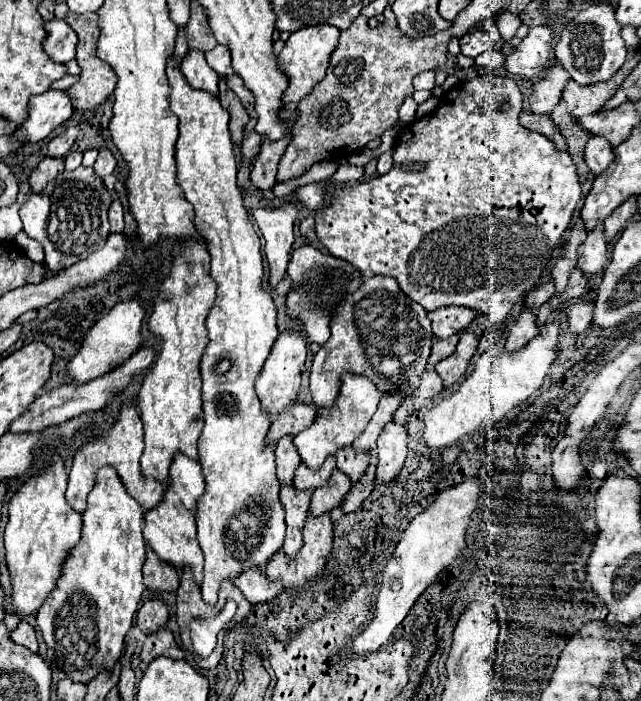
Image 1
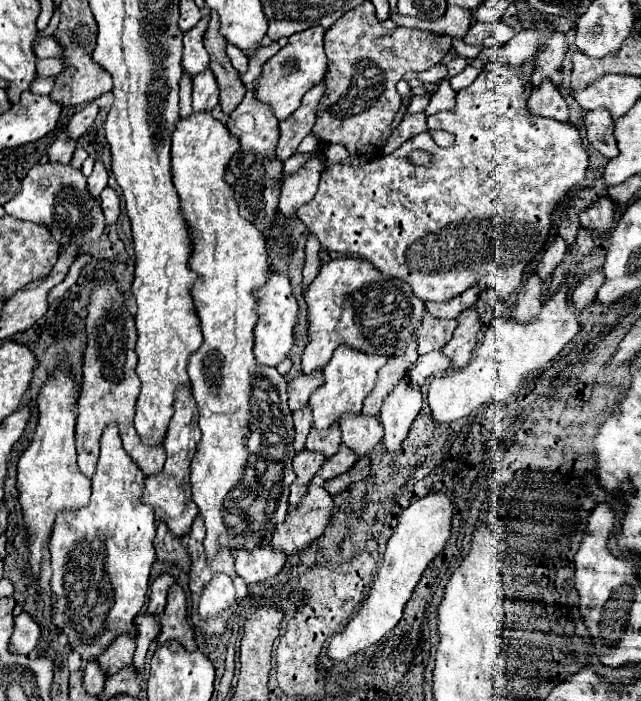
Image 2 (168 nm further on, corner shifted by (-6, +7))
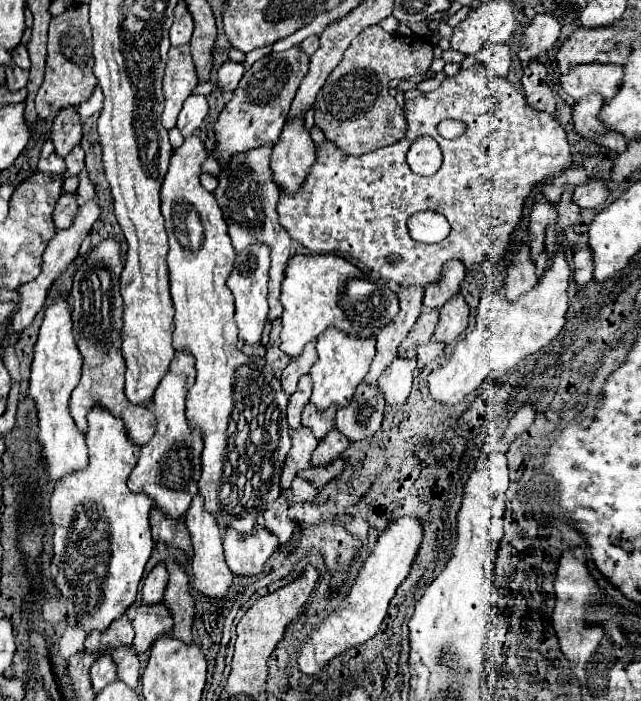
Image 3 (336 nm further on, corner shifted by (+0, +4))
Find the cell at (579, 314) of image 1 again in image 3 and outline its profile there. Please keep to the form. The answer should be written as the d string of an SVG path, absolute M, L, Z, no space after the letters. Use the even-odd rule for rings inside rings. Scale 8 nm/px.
M584 247L572 253L572 271L574 271L574 279L578 285L586 285L592 279L592 271L594 271L594 257L592 257L592 249Z

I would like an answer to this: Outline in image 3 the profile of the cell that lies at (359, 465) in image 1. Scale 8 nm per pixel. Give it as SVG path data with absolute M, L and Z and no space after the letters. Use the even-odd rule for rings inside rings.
M362 381L350 405L338 407L336 427L350 441L368 439L380 429L384 409L386 409L386 403L378 385L368 385Z

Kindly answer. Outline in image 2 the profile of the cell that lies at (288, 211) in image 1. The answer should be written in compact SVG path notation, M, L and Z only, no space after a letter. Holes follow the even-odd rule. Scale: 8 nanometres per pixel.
M312 158L306 162L304 168L300 168L298 174L294 174L282 182L278 214L284 222L290 222L292 218L296 218L298 208L302 204L308 204L314 198L322 170L324 170L324 164L316 158Z

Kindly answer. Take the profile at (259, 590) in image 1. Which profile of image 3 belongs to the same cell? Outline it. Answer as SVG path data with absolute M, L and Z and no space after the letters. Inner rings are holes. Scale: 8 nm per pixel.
M256 525L250 535L240 535L234 529L226 529L222 535L224 559L236 575L260 575L268 557L278 549L278 537L266 531L264 525Z

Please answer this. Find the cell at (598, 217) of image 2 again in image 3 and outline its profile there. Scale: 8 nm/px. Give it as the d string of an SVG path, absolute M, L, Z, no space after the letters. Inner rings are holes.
M588 179L574 189L574 203L580 207L598 207L604 205L608 197L608 187L602 179Z

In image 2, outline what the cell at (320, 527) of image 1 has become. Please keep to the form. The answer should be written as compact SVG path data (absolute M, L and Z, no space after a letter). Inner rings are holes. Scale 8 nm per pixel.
M312 482L300 506L290 508L284 524L276 528L272 536L272 548L284 552L286 556L302 552L320 536L324 536L326 526L330 524L332 510L332 496L324 490L324 486Z

